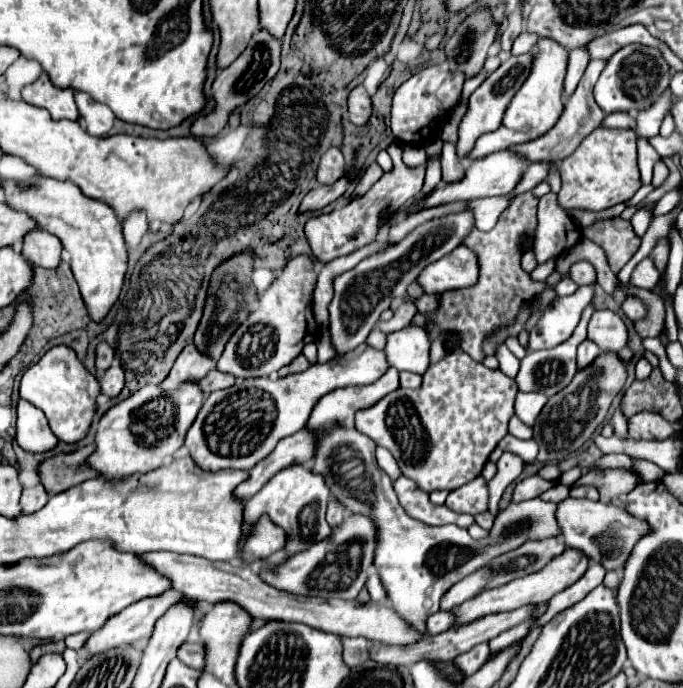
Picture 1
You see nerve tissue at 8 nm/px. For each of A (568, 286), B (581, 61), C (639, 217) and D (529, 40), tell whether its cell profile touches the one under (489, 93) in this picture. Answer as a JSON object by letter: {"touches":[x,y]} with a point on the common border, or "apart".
{"A":"apart","B":"apart","C":"apart","D":{"touches":[522,54]}}

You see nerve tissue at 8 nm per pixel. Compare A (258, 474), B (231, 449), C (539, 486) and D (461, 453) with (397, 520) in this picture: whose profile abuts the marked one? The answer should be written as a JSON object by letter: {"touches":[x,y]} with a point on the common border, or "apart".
{"A":{"touches":[314,448]},"B":{"touches":[342,387]},"C":{"touches":[525,499]},"D":{"touches":[365,409]}}

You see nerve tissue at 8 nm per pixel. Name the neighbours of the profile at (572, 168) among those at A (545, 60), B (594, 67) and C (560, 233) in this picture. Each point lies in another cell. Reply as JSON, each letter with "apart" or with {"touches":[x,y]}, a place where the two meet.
{"A":"apart","B":{"touches":[580,143]},"C":{"touches":[560,205]}}

